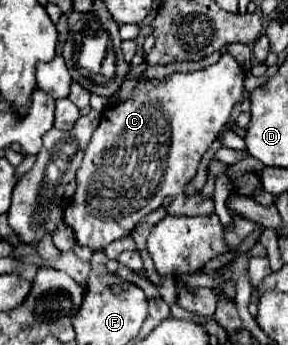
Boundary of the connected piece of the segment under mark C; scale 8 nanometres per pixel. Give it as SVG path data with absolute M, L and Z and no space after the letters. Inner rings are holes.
M222 54L220 60L198 72L176 72L162 80L138 80L128 100L106 108L102 120L84 152L82 166L76 172L76 196L64 212L64 222L72 228L80 246L88 246L92 252L104 250L110 242L132 234L136 224L166 204L170 216L200 216L214 212L214 196L202 196L202 192L186 194L188 182L198 172L198 164L208 152L210 144L228 124L230 114L238 98L242 98L244 70L238 62Z

